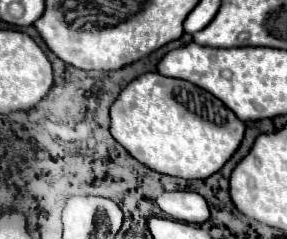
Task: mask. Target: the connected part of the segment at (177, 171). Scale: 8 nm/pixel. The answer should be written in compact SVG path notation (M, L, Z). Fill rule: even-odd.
M144 73L122 89L110 109L112 137L142 165L186 181L218 173L244 139L246 125L212 93L182 79Z

